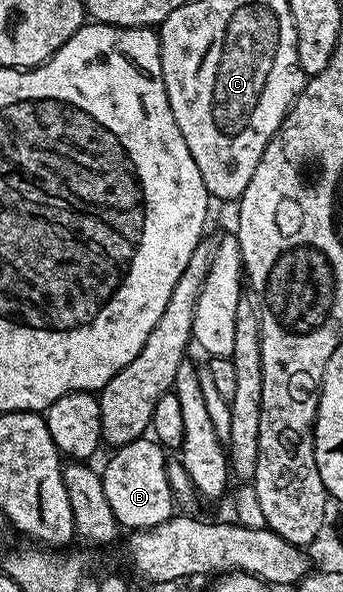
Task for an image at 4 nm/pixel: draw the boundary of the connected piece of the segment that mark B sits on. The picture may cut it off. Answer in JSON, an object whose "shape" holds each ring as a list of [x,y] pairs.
{"shape":[[[144,437],[129,441],[129,445],[118,448],[104,467],[101,478],[105,497],[117,517],[120,528],[131,531],[146,531],[171,518],[171,479],[167,476],[167,455],[164,447],[154,438]]]}

